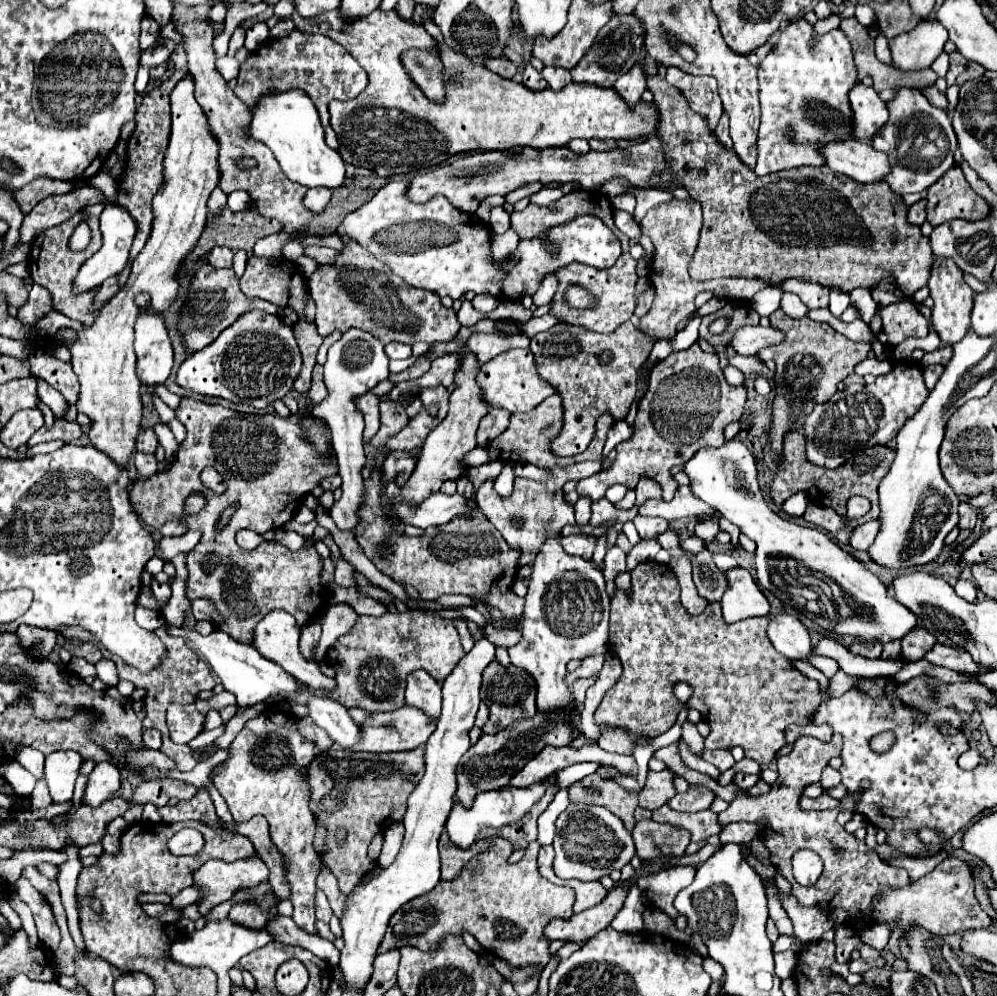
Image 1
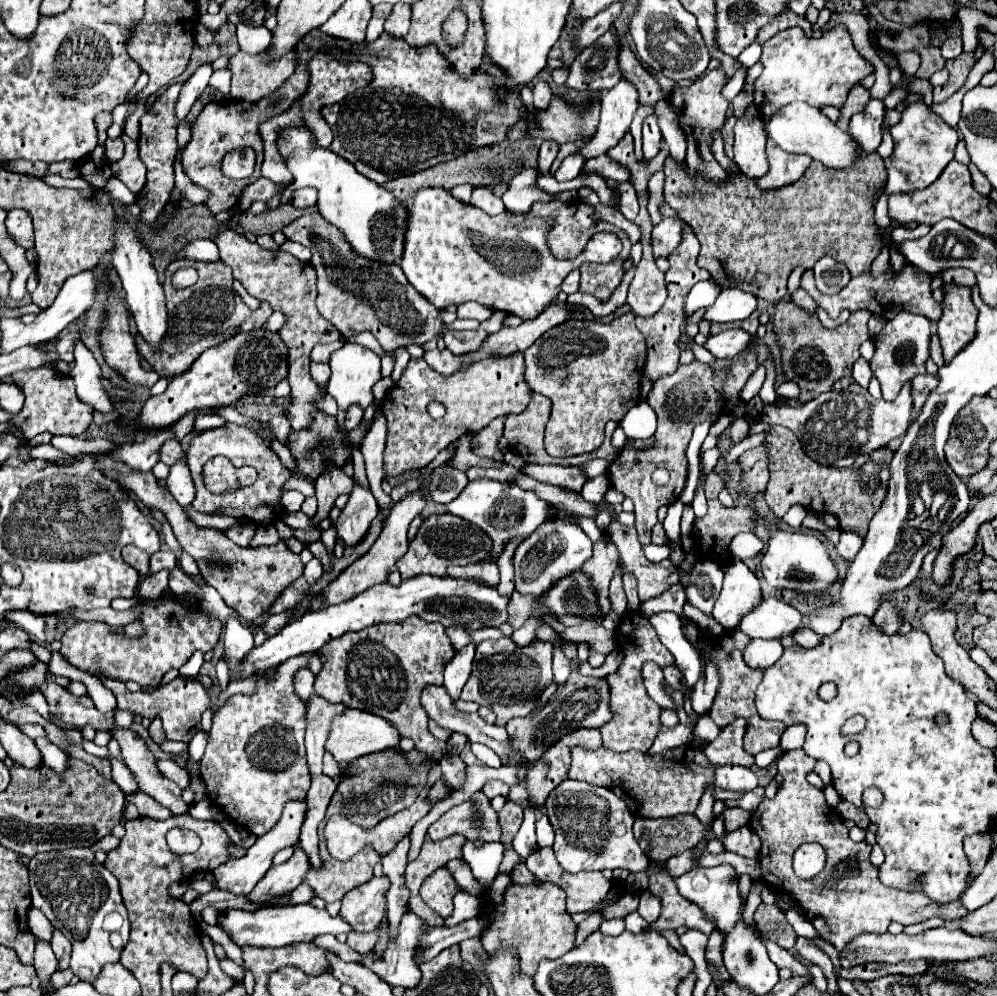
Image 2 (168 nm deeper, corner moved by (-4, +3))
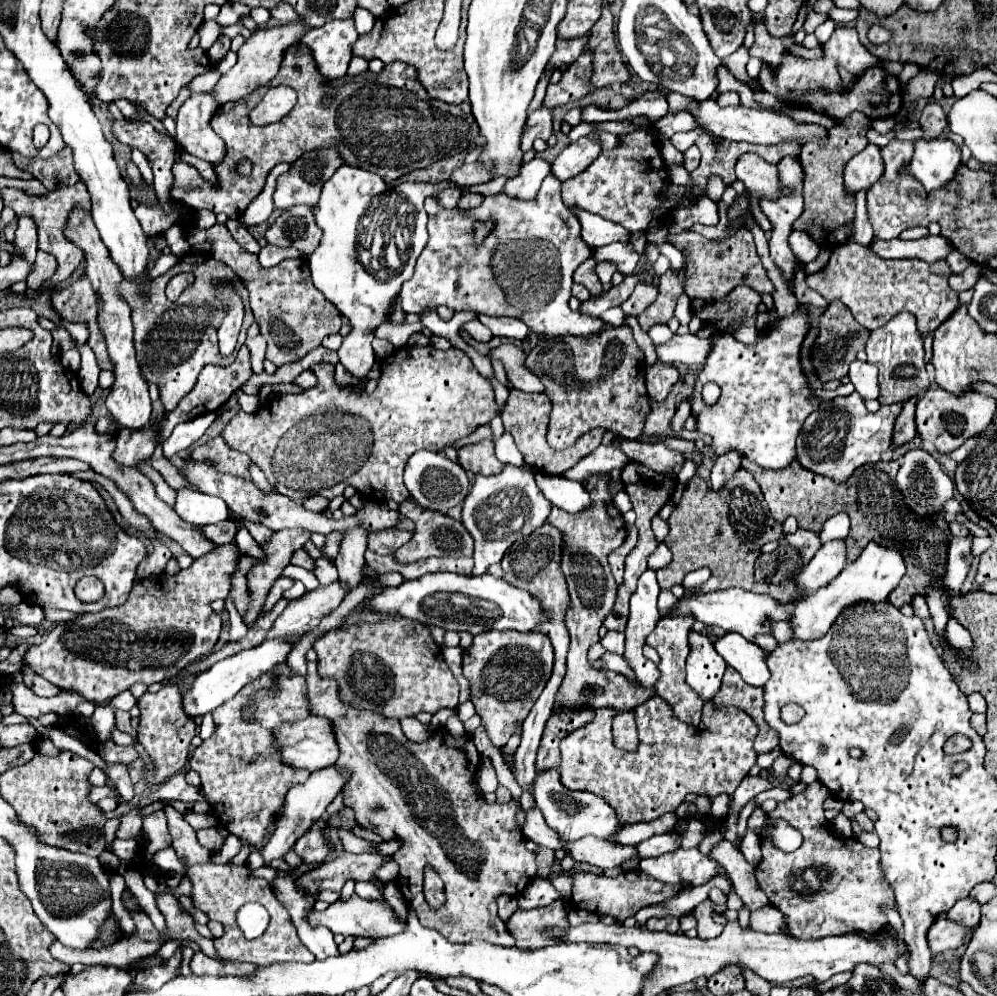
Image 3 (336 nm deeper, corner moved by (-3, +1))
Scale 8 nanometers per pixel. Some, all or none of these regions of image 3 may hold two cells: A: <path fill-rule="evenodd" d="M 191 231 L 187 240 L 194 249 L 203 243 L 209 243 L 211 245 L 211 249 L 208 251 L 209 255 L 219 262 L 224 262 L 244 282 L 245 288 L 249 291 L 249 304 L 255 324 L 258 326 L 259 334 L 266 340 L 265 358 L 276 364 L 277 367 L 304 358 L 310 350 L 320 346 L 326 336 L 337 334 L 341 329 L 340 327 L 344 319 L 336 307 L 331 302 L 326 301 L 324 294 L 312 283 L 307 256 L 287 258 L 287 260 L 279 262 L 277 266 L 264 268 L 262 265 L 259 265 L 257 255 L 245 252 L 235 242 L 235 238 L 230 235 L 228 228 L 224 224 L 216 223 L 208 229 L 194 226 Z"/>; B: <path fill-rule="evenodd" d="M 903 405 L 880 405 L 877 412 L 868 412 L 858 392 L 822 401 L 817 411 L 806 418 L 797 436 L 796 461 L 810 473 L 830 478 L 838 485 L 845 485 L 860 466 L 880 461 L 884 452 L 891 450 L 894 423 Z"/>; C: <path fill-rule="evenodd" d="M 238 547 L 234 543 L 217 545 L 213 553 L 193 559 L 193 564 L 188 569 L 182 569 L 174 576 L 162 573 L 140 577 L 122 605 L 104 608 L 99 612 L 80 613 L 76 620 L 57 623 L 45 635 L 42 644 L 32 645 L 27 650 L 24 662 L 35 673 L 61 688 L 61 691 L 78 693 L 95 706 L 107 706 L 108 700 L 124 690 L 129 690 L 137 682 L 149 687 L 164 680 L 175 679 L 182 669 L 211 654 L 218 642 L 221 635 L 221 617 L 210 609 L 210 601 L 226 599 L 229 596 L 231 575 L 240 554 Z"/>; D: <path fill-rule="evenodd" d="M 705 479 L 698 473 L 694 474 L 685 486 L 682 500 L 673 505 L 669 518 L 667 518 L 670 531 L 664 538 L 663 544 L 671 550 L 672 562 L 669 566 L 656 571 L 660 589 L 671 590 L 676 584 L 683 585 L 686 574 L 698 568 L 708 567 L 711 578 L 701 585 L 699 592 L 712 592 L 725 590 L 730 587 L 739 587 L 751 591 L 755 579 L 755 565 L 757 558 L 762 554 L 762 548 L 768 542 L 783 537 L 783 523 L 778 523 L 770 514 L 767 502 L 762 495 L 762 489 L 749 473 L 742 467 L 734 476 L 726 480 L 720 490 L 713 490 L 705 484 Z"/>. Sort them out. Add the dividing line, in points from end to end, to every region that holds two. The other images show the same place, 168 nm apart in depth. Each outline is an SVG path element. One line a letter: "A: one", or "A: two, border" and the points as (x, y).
A: one
B: one
C: one
D: one

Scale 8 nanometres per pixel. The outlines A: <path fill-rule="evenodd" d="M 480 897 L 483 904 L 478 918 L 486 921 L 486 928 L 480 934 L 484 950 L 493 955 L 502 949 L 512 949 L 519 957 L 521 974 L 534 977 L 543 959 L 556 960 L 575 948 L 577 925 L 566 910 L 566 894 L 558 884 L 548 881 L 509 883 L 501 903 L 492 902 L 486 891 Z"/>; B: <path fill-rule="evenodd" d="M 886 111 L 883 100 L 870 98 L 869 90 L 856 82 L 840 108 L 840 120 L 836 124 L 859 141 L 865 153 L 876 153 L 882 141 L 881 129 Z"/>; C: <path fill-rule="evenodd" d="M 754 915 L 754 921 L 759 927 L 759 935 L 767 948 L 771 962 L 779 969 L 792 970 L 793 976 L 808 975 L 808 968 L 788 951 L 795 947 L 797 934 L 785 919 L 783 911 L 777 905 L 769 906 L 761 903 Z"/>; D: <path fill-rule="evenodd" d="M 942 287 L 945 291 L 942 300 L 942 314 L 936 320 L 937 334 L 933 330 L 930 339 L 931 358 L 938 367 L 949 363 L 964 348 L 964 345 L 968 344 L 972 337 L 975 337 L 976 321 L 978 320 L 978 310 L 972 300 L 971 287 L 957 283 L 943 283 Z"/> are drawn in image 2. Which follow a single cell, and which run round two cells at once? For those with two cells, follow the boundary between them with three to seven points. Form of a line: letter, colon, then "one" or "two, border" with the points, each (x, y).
A: one
B: two, border (870, 98), (847, 120), (848, 130)
C: two, border (760, 930), (767, 939), (778, 943), (787, 950)
D: two, border (937, 334), (941, 353), (946, 362)

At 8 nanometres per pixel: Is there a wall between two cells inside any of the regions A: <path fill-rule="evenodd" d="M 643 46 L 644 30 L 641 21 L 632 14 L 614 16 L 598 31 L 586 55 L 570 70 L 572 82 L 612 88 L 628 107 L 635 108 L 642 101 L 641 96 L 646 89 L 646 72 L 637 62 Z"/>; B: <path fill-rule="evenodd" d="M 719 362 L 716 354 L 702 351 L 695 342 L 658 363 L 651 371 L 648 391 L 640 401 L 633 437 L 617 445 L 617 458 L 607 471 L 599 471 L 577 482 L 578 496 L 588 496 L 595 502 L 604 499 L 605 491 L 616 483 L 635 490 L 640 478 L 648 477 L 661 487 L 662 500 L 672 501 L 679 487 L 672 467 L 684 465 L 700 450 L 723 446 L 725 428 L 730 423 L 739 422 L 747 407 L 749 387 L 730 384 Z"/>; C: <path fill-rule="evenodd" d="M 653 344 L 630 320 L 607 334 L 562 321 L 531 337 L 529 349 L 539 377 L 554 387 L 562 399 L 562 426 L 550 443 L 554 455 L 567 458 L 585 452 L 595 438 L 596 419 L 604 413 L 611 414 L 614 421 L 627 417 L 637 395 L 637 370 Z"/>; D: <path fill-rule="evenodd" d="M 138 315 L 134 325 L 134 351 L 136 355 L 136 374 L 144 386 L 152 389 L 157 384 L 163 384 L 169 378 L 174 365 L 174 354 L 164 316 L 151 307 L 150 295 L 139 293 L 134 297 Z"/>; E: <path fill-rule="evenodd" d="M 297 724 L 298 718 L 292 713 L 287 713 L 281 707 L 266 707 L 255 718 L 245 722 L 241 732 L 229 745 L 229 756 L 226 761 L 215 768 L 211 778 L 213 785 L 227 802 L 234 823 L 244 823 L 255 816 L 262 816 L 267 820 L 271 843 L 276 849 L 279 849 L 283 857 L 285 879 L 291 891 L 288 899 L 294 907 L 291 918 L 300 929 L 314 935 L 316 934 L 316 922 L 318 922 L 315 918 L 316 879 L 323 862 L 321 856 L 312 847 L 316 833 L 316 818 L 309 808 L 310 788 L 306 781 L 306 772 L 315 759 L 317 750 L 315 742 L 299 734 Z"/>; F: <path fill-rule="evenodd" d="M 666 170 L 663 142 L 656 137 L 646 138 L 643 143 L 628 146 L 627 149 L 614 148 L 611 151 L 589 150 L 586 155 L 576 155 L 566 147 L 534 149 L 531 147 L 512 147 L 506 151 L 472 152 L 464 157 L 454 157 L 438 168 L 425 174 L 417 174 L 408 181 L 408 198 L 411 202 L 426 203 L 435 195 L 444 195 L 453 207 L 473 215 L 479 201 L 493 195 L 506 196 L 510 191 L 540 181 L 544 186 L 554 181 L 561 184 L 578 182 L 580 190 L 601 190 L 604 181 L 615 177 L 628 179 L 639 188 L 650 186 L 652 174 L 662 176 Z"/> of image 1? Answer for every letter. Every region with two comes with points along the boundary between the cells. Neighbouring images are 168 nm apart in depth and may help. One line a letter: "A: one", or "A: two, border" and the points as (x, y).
A: two, border (638, 62), (633, 64), (612, 87)
B: one
C: one
D: one
E: one
F: one

